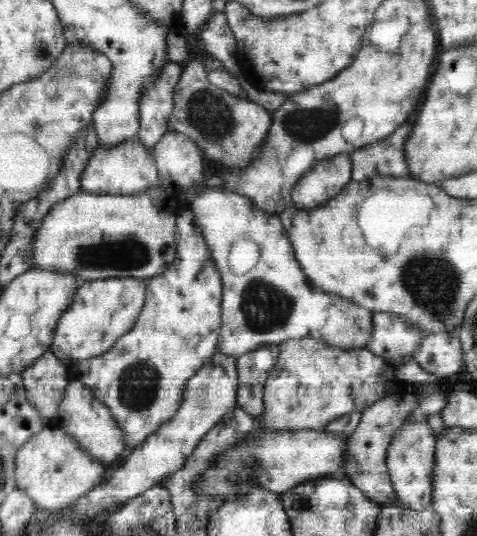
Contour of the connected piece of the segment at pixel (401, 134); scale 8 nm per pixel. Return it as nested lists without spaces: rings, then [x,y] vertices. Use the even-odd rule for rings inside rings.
[[[412,120],[403,123],[394,133],[388,135],[388,137],[384,137],[380,141],[350,152],[350,160],[352,160],[352,180],[364,181],[374,174],[378,176],[406,178],[410,176],[410,168],[408,168],[408,162],[404,158],[404,143],[408,141],[410,133],[412,133]]]

